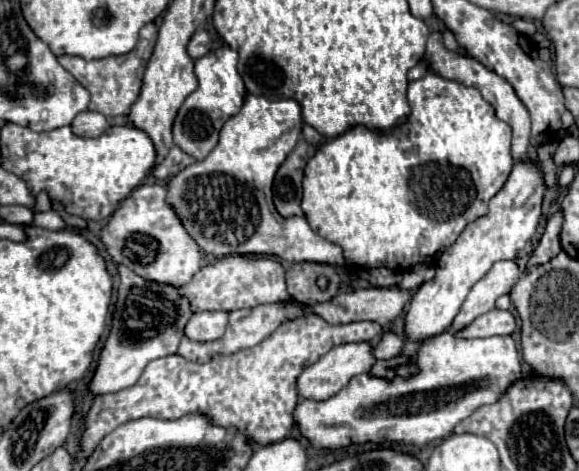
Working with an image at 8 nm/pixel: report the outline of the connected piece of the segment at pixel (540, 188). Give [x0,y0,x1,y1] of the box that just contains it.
[372,157,546,377]

